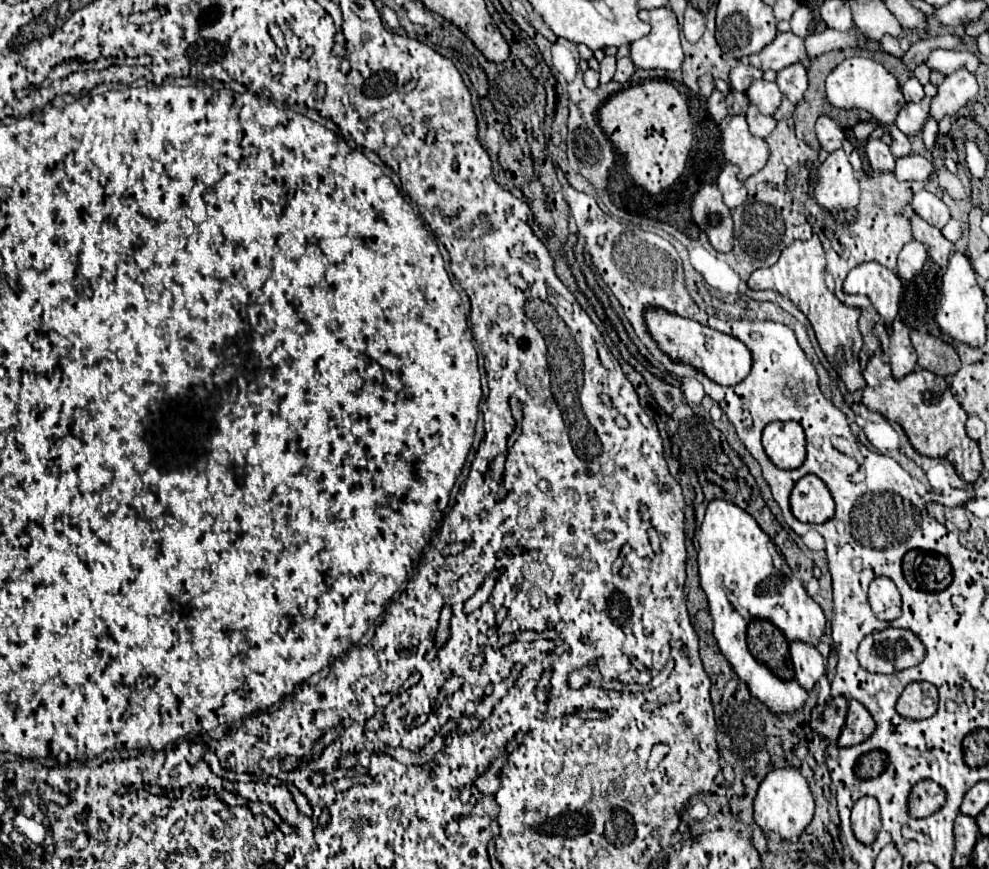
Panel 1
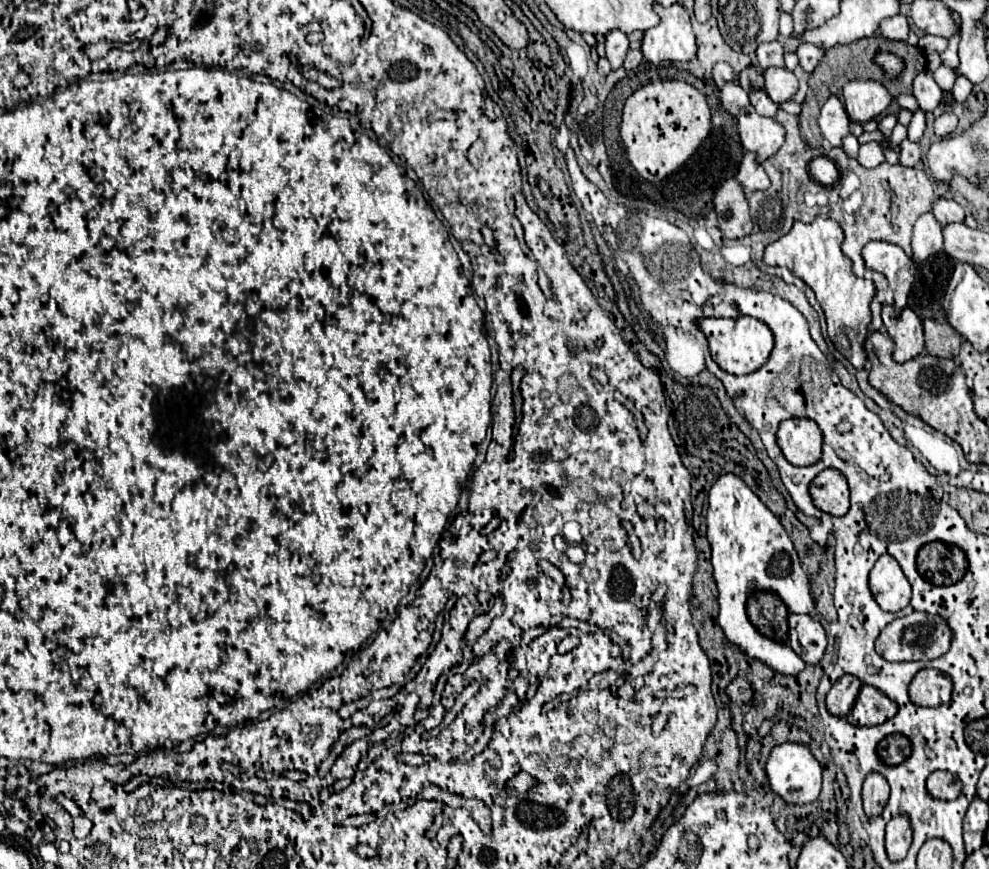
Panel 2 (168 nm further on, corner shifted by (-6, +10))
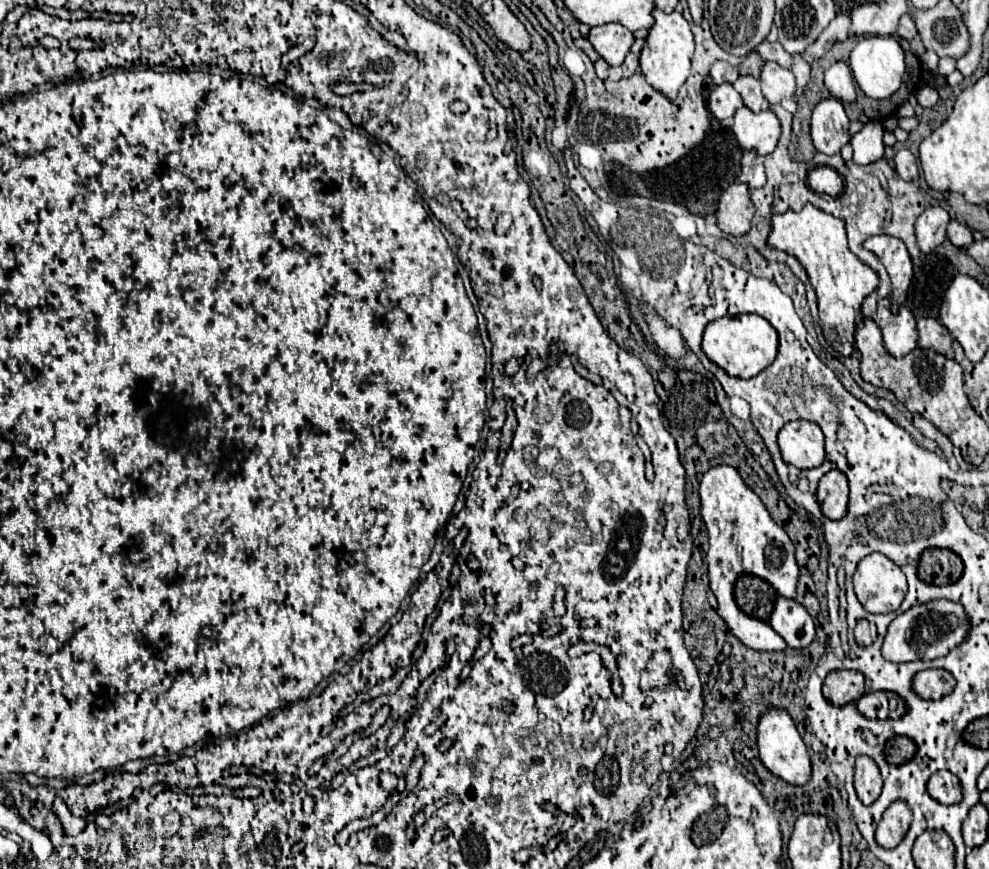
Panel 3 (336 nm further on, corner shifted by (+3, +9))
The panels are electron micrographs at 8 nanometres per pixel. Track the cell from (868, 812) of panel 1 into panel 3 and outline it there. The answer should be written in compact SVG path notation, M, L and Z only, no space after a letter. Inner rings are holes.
M869 756L857 758L857 764L855 764L855 790L857 790L859 800L865 806L873 804L879 798L881 788L883 788L883 780L881 780L881 774L877 770L877 764Z

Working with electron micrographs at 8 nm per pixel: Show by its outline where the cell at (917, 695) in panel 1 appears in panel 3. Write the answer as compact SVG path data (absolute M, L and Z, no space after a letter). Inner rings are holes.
M923 670L913 678L913 692L923 700L939 700L955 686L955 678L947 670Z

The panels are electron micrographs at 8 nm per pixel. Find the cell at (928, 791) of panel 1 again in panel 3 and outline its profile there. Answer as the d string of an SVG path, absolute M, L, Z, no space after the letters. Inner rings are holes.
M949 770L935 772L927 782L927 792L941 804L955 804L961 800L961 784L955 774Z

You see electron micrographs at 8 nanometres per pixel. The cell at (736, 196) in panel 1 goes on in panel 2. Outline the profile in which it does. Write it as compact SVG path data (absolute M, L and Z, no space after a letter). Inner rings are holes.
M744 153L744 159L740 163L736 179L742 183L742 187L744 187L746 193L764 191L764 189L770 187L770 179L768 179L764 167L756 161L754 153Z

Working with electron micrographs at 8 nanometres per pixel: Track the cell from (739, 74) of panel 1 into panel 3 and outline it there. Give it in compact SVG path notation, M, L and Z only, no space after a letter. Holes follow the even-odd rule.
M763 40L755 50L759 52L759 56L761 56L765 62L773 60L773 62L777 62L777 64L783 66L783 68L791 68L791 64L793 64L793 58L783 50L783 46L781 46L779 42L773 42L773 44L771 44L771 42Z

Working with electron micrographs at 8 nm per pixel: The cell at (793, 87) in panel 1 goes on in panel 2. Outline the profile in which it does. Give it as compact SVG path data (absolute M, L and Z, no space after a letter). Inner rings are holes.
M802 43L800 47L798 47L798 59L800 59L800 65L802 65L802 69L804 71L808 71L808 73L812 73L814 71L814 67L818 65L818 61L824 57L824 53L826 53L826 49L822 49L820 45L810 45L810 43Z

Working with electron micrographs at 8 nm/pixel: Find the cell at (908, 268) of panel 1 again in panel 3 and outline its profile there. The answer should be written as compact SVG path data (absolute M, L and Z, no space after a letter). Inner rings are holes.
M931 206L923 210L915 220L915 236L921 252L933 252L945 240L945 226L949 222L949 212L941 206Z

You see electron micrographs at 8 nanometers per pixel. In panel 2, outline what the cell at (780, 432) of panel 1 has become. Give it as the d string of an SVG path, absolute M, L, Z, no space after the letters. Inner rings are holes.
M812 419L780 423L778 445L792 465L814 465L822 455L822 431Z

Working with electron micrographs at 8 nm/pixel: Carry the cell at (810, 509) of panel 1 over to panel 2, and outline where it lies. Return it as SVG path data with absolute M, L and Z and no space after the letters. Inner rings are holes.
M824 469L812 481L810 495L818 509L834 517L842 517L850 509L848 483L846 483L846 477L838 469Z

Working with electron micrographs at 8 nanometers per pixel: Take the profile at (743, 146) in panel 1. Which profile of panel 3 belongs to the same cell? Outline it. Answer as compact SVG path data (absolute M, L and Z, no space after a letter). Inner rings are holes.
M743 106L735 114L731 130L741 150L755 150L759 156L767 156L777 146L781 124L771 110L755 114L747 106Z

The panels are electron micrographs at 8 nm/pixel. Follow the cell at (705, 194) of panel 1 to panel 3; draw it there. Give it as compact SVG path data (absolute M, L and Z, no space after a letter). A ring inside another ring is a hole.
M733 182L719 198L717 206L717 226L731 234L743 236L751 228L753 204L749 200L749 188L741 182Z

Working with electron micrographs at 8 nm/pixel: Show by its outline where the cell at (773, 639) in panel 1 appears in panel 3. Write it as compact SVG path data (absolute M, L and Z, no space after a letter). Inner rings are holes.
M741 576L735 582L735 602L747 616L767 622L771 618L775 600L777 592L757 576Z

